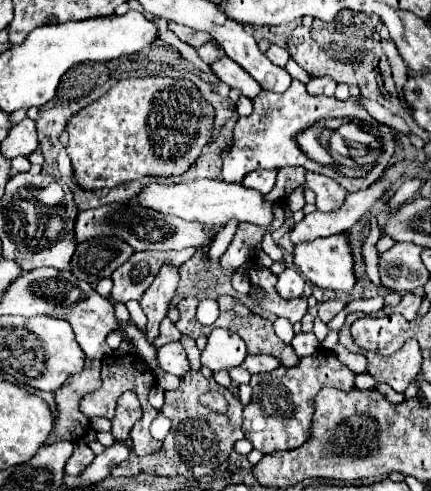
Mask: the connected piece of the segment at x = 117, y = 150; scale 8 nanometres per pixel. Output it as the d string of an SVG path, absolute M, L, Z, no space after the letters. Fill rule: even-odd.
M160 76L160 78L126 78L126 80L120 80L116 86L112 86L100 100L88 104L86 108L82 108L78 114L74 114L70 120L68 120L68 146L66 146L66 152L72 160L72 166L74 166L74 176L78 180L78 184L86 190L98 190L98 188L114 188L114 186L120 186L124 182L130 182L130 180L138 180L138 178L144 178L144 176L180 176L184 174L194 162L196 158L200 156L200 150L208 144L210 140L210 134L212 134L212 126L214 126L214 108L202 98L200 90L194 86L194 82L186 80L186 78L168 78L168 76Z

